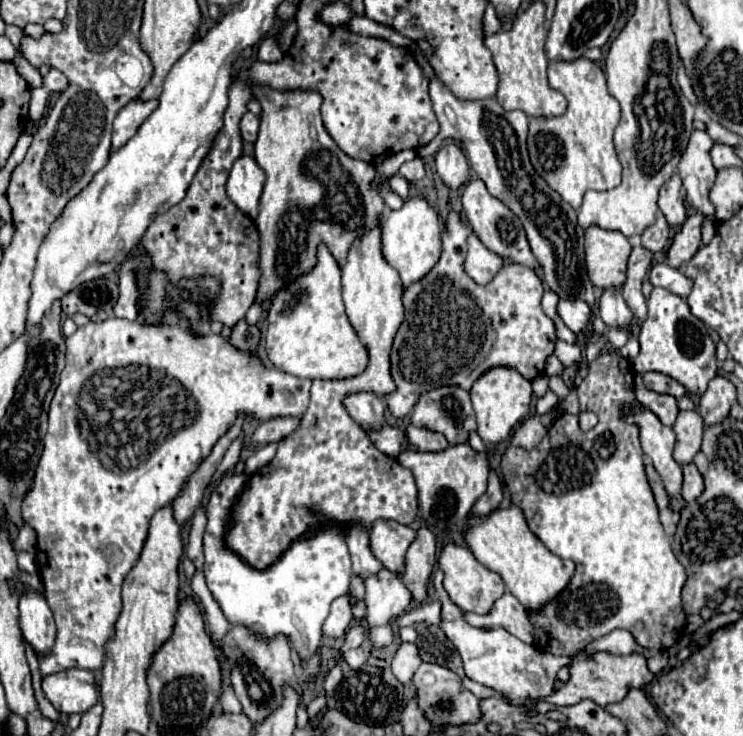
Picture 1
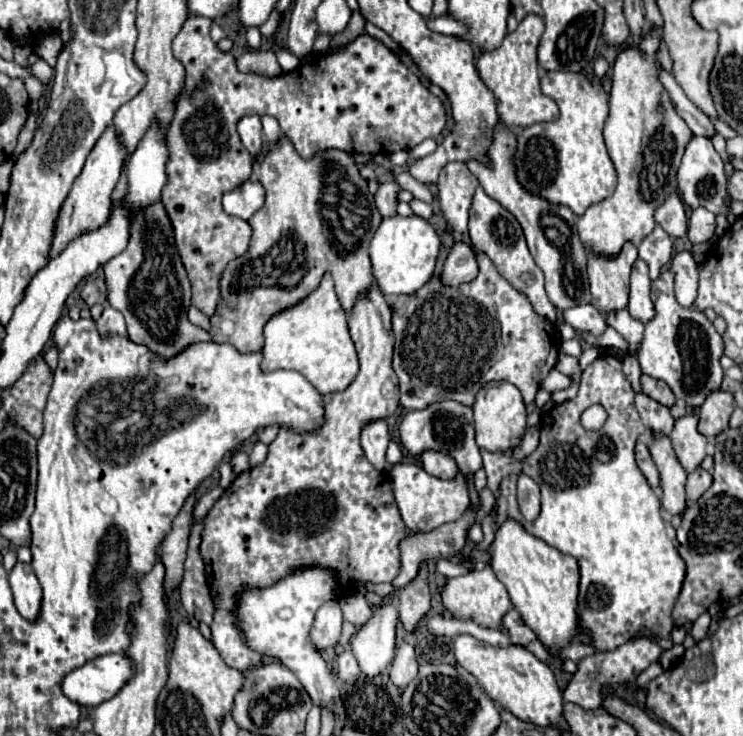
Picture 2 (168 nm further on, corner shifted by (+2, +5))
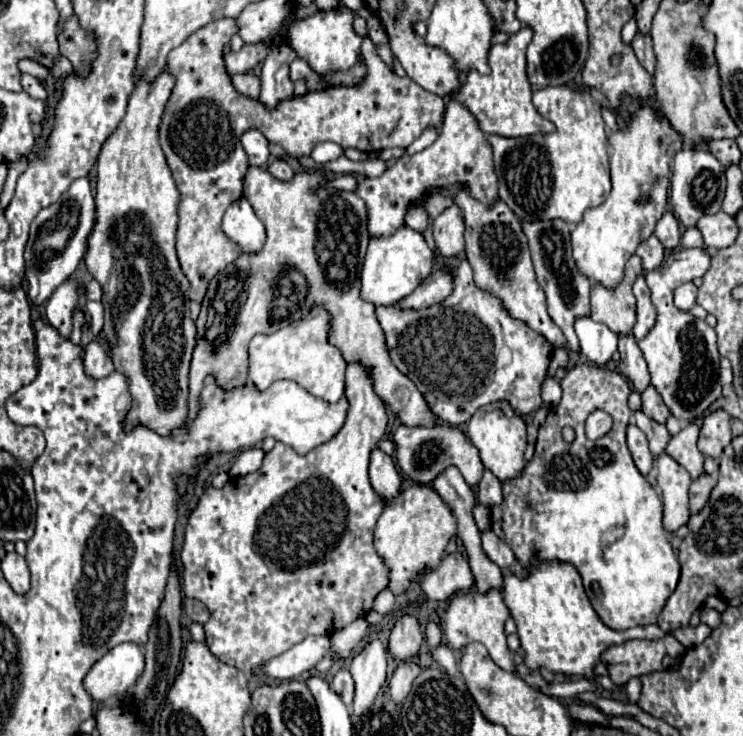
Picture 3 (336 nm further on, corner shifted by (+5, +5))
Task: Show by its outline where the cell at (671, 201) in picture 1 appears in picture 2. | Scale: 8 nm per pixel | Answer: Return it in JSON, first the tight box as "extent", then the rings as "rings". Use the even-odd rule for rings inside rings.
{"extent":[655,194,687,238],"rings":[[[671,194],[665,200],[665,204],[657,208],[655,220],[673,238],[683,238],[687,234],[687,216],[685,216],[683,202],[677,194]]]}

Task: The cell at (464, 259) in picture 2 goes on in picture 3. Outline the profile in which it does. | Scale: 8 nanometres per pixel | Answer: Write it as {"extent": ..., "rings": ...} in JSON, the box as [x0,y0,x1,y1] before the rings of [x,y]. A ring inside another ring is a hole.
{"extent":[398,268,454,308],"rings":[[[436,268],[408,298],[400,300],[398,304],[408,306],[408,308],[440,304],[446,296],[450,296],[452,288],[454,288],[454,274],[442,272],[440,268]]]}

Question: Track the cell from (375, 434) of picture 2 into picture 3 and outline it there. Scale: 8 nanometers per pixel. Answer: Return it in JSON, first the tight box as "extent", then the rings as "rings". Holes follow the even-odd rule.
{"extent":[370,446,400,500],"rings":[[[378,446],[370,454],[370,482],[374,490],[382,496],[382,500],[396,496],[400,490],[400,474],[396,470],[396,464]]]}

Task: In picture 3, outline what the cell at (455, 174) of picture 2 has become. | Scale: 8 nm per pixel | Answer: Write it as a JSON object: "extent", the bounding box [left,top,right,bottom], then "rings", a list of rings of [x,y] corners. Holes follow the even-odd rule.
{"extent":[432,206,464,256],"rings":[[[448,206],[440,216],[432,222],[436,248],[444,256],[456,256],[464,250],[464,216],[460,206]]]}

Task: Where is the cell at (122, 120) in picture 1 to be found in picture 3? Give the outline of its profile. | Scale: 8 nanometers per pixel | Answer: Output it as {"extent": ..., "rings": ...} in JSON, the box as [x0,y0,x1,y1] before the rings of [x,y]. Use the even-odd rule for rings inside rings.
{"extent":[26,174,96,304],"rings":[[[90,174],[72,182],[68,192],[52,206],[40,210],[30,228],[30,238],[26,244],[26,282],[28,298],[34,304],[42,304],[52,292],[78,268],[86,252],[86,240],[96,222],[96,206],[90,184]]]}

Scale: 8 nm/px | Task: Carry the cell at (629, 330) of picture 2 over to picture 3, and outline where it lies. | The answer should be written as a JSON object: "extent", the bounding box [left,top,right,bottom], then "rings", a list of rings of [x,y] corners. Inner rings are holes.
{"extent":[618,334,648,392],"rings":[[[620,334],[618,336],[618,352],[620,352],[620,372],[632,382],[634,390],[642,392],[648,384],[648,368],[644,356],[636,344],[634,334]]]}

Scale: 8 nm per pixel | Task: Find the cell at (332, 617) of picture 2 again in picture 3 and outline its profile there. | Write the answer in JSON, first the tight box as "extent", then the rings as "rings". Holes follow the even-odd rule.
{"extent":[262,634,330,680],"rings":[[[328,634],[308,636],[302,642],[294,644],[284,654],[272,658],[272,662],[268,662],[262,672],[270,678],[292,680],[292,678],[312,670],[322,660],[322,656],[328,652],[328,648],[330,648]]]}

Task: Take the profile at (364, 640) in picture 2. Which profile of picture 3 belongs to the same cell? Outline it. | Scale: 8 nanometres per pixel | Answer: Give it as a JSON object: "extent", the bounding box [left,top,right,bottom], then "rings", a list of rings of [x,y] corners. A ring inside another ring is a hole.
{"extent":[350,638,388,716],"rings":[[[374,638],[364,646],[350,662],[350,674],[356,682],[356,696],[354,696],[354,714],[362,716],[368,706],[372,706],[376,694],[380,692],[386,680],[388,668],[388,648],[380,638]]]}

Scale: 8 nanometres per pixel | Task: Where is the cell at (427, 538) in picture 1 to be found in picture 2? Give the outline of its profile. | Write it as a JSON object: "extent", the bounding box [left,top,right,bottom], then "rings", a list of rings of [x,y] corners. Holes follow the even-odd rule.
{"extent":[399,564,429,632],"rings":[[[423,564],[419,576],[409,586],[405,586],[399,596],[399,620],[407,632],[415,632],[421,620],[427,616],[429,600],[427,564]]]}

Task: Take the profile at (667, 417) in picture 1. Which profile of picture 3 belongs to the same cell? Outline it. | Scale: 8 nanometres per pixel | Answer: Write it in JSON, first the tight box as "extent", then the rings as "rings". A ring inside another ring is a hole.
{"extent":[634,410,670,456],"rings":[[[636,410],[634,412],[634,424],[646,434],[652,456],[658,456],[658,454],[662,454],[666,450],[666,444],[670,440],[670,434],[668,434],[668,430],[666,430],[664,424],[648,418],[642,410]]]}

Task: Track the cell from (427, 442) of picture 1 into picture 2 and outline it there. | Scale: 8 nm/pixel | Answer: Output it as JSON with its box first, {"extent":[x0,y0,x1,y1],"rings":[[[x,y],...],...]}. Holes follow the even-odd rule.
{"extent":[421,450,459,478],"rings":[[[433,450],[423,452],[421,464],[423,464],[423,470],[427,470],[427,474],[437,478],[455,478],[459,474],[455,460],[441,452],[433,452]]]}

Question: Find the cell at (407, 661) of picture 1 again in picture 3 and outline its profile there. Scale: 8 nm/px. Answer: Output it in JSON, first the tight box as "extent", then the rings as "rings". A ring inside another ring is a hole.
{"extent":[388,660,420,704],"rings":[[[404,660],[404,662],[398,662],[390,682],[388,682],[388,688],[390,688],[390,694],[392,694],[392,700],[396,704],[402,704],[404,698],[408,696],[408,690],[412,686],[412,680],[420,674],[420,668],[416,662],[412,660]]]}

